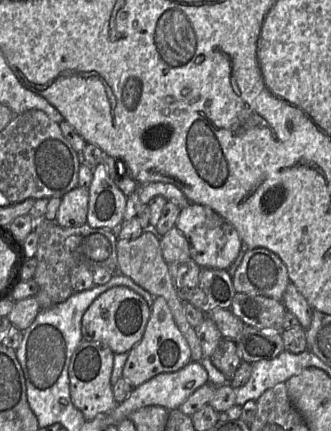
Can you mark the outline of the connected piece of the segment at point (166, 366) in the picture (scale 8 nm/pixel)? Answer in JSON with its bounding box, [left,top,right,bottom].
[122,297,191,388]

